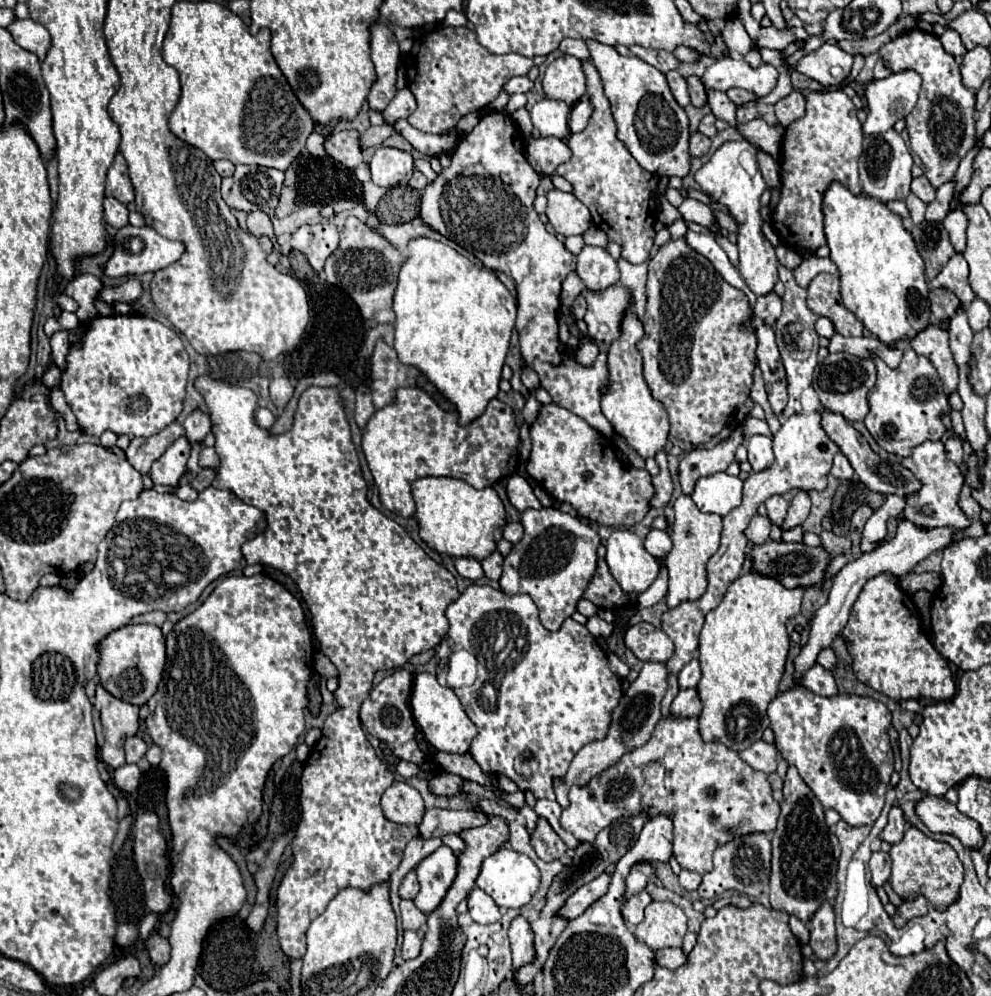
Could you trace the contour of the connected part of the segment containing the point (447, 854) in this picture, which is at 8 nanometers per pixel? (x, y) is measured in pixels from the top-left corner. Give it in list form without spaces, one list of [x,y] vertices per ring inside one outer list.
[[[439,847],[431,855],[427,855],[419,865],[417,865],[417,877],[421,883],[421,891],[413,899],[419,911],[429,915],[439,907],[443,901],[445,893],[449,891],[451,883],[455,881],[457,875],[457,857],[449,847]]]

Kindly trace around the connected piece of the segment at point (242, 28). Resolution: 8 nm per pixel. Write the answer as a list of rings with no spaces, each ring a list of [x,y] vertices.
[[[179,1],[173,5],[171,9],[171,23],[169,23],[169,31],[165,35],[165,41],[163,41],[163,49],[161,49],[161,55],[163,59],[175,67],[181,75],[181,99],[177,103],[177,107],[173,109],[171,117],[169,117],[169,129],[179,137],[183,139],[185,143],[201,149],[209,159],[227,159],[235,165],[243,163],[243,165],[263,165],[263,167],[275,167],[275,169],[281,169],[285,171],[295,159],[297,155],[305,149],[305,139],[315,131],[315,121],[311,119],[309,111],[299,103],[299,99],[295,97],[295,93],[291,91],[285,75],[281,73],[281,69],[277,67],[273,55],[271,55],[271,49],[269,49],[269,41],[271,41],[271,33],[267,29],[261,31],[259,37],[253,37],[247,29],[247,25],[235,15],[231,13],[225,5],[219,5],[219,3],[211,3],[211,1],[197,1],[197,3],[191,3],[191,1]]]

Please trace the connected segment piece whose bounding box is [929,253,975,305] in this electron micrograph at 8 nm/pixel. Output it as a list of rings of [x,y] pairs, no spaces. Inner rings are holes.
[[[955,253],[949,259],[949,263],[943,267],[943,271],[933,281],[929,281],[929,287],[931,289],[945,287],[945,289],[953,291],[963,305],[967,305],[967,303],[971,303],[975,299],[975,293],[969,287],[969,267],[967,267],[967,261],[959,253]]]

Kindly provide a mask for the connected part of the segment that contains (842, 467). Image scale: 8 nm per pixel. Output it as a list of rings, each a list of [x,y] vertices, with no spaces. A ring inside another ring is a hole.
[[[837,453],[835,461],[833,461],[833,467],[831,467],[831,475],[837,477],[837,479],[851,479],[853,477],[853,467],[849,465],[847,457],[843,453]]]

